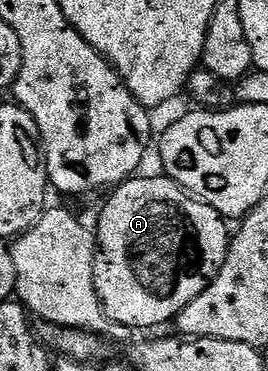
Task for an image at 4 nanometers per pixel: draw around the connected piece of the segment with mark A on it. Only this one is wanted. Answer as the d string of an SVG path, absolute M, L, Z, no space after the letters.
M133 175L124 181L121 185L115 186L107 194L108 202L104 205L104 210L100 213L100 222L94 225L94 236L96 239L96 258L94 259L94 287L100 300L100 306L104 308L104 314L108 316L109 322L120 325L129 325L132 329L148 329L151 325L164 325L171 322L179 315L186 306L212 282L218 275L222 263L228 254L230 244L230 229L228 233L229 222L221 217L220 212L214 207L210 207L206 202L192 196L188 190L184 189L176 181L167 175L160 177L140 177Z

